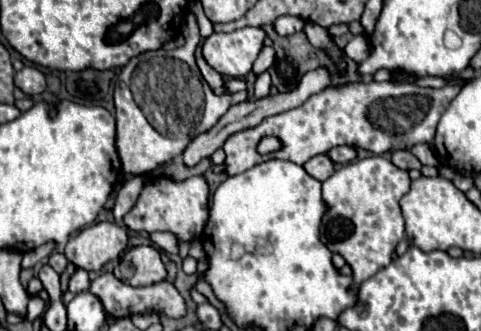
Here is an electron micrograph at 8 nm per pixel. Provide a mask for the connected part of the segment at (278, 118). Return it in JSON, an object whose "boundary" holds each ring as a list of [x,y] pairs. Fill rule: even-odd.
{"boundary":[[[348,82],[340,86],[330,86],[314,96],[310,96],[302,106],[288,112],[268,116],[256,128],[240,130],[224,142],[226,152],[226,174],[242,174],[248,168],[282,158],[294,164],[306,164],[318,154],[326,154],[336,146],[354,146],[364,148],[372,154],[384,154],[394,150],[408,150],[414,144],[432,144],[436,124],[442,112],[448,108],[450,100],[460,92],[460,86],[444,88],[418,88],[414,84],[394,84],[394,82]],[[264,136],[276,136],[282,142],[282,148],[270,154],[258,154],[256,146]]]}

